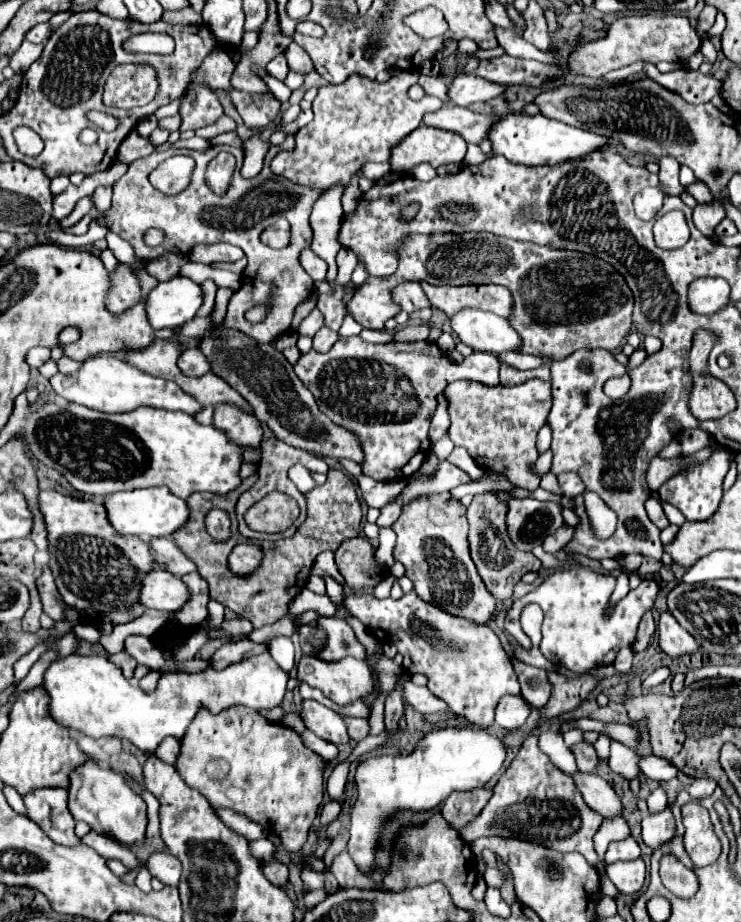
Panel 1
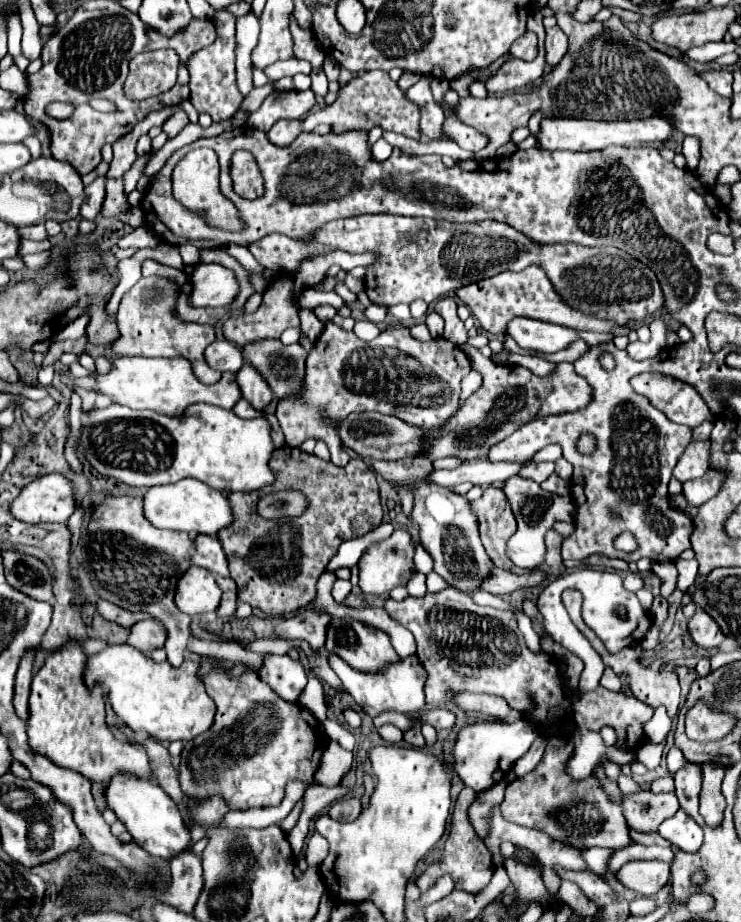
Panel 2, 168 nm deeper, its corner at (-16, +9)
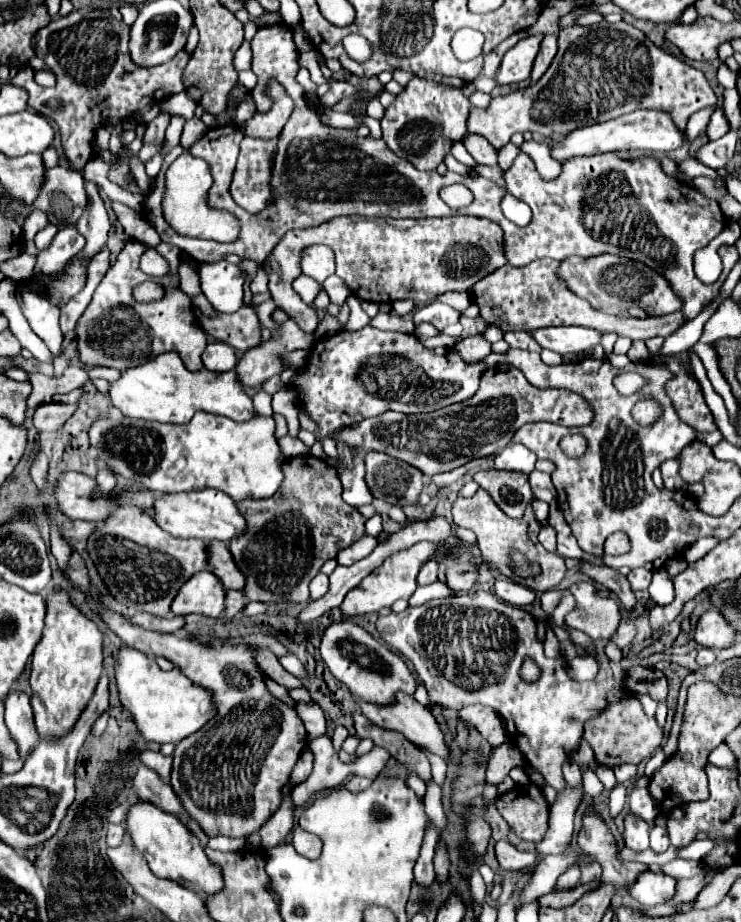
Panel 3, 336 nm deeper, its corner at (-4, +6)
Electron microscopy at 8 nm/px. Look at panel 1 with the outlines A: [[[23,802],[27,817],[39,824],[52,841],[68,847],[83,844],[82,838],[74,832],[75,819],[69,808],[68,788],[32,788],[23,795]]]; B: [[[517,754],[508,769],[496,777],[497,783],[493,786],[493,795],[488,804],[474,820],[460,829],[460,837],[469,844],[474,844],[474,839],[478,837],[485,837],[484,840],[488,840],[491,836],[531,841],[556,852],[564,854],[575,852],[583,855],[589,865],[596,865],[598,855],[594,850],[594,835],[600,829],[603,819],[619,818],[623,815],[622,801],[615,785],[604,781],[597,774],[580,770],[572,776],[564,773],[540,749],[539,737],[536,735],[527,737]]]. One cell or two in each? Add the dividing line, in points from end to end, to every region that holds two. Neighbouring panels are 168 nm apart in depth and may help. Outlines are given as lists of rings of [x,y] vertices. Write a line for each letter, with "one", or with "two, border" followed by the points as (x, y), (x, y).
A: one
B: two, border (571, 776), (583, 800), (603, 818)

